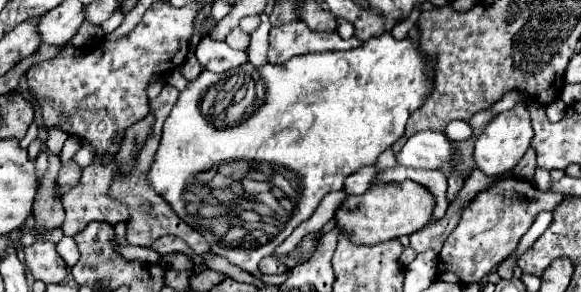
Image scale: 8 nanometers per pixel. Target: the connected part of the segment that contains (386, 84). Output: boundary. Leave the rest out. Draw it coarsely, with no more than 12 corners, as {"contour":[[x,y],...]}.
{"contour":[[411,37],[203,71],[147,177],[189,221],[191,175],[301,175],[287,225],[215,253],[253,275],[323,195],[403,135],[431,57]]}

